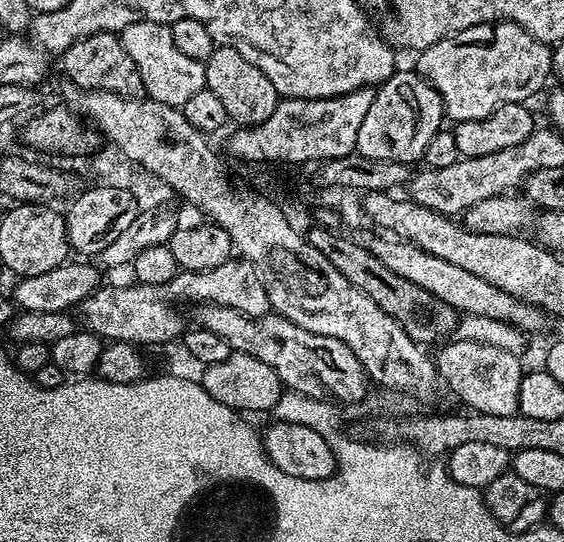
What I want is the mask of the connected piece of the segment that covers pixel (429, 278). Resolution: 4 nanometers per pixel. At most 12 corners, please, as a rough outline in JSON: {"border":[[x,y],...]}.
{"border":[[395,237],[367,240],[391,273],[457,313],[524,333],[540,308]]}

